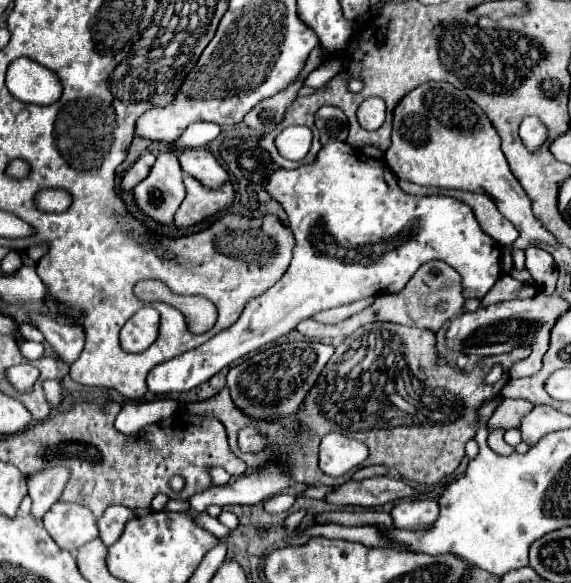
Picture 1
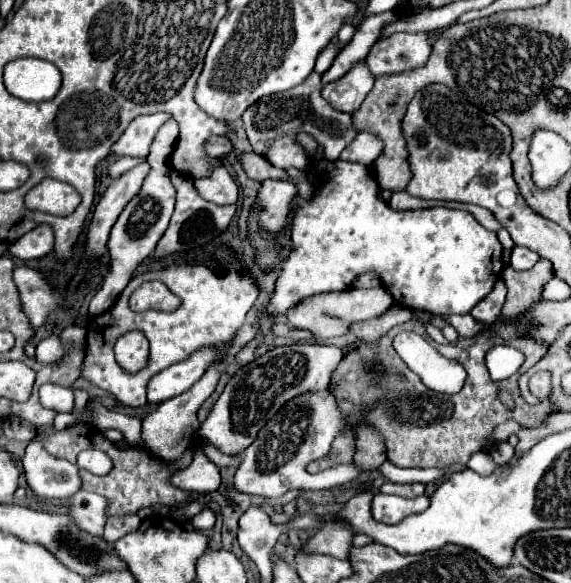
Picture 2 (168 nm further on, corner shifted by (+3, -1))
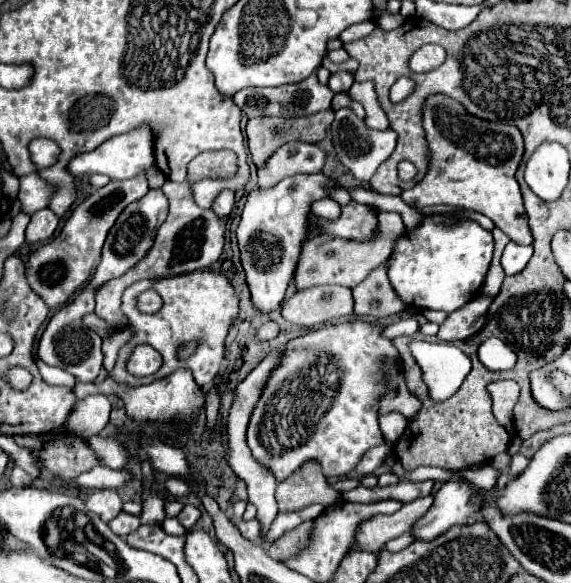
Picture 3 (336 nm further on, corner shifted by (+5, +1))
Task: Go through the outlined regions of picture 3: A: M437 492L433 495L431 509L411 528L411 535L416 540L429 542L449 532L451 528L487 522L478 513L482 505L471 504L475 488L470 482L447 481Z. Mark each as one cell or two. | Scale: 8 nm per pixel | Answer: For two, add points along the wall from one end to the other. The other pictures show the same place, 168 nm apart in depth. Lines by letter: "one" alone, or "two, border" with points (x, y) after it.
A: one

